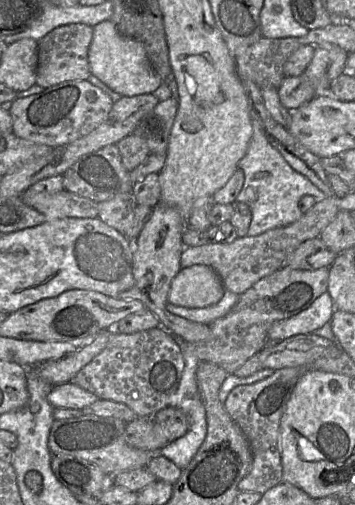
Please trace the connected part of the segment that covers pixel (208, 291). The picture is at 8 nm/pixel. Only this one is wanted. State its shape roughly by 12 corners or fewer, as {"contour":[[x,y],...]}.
{"contour":[[209,266],[183,268],[168,302],[187,308],[217,304],[226,290]]}

